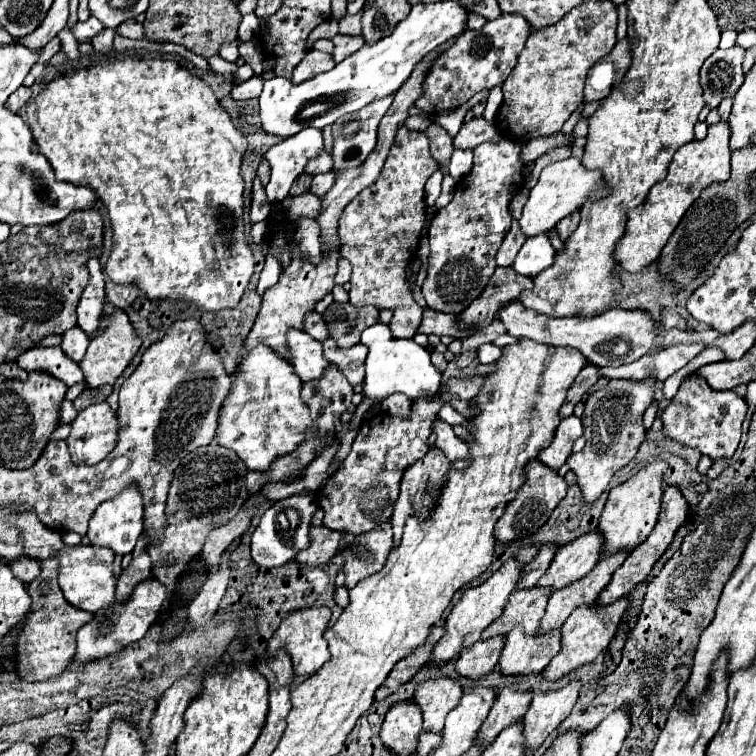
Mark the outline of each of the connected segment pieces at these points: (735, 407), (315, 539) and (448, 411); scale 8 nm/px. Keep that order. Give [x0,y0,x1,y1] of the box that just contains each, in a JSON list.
[[660,373,748,459],[298,527,342,565],[440,405,471,427]]

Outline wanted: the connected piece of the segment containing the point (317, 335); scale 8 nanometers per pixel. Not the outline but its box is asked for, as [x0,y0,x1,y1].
[304,313,330,341]

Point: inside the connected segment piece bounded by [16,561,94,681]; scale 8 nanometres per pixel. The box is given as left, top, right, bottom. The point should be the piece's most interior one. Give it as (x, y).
(47, 646)

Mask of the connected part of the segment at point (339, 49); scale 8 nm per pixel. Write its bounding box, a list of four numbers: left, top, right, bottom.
[332,35,364,63]

